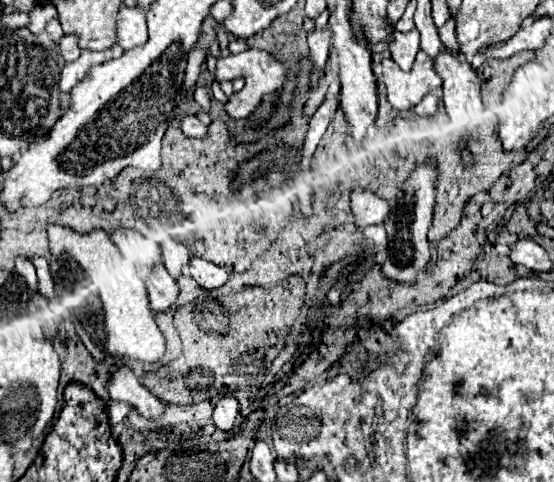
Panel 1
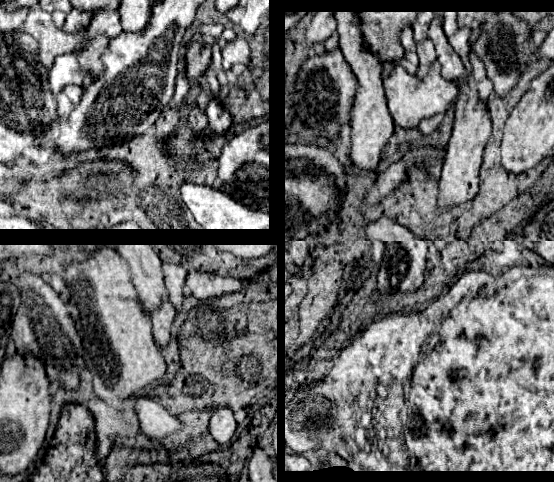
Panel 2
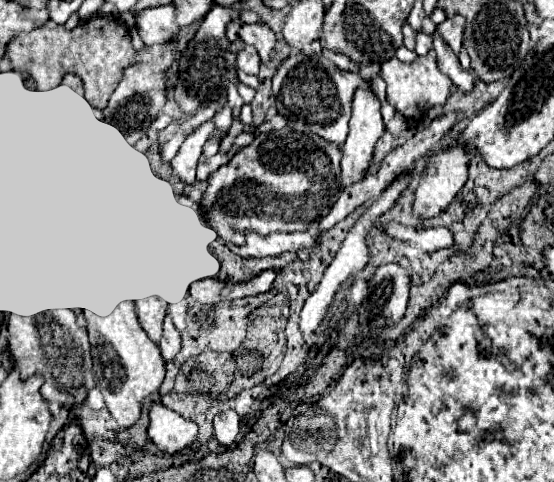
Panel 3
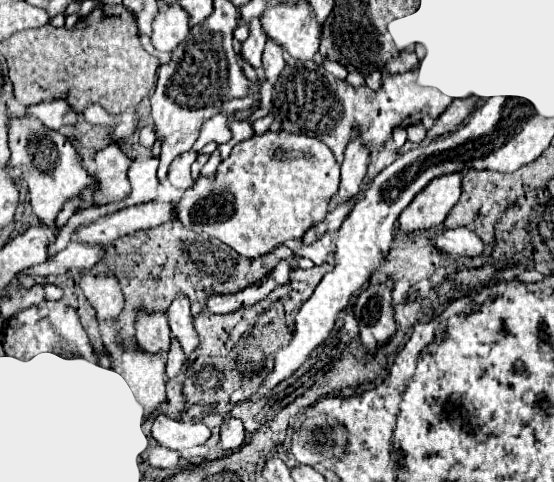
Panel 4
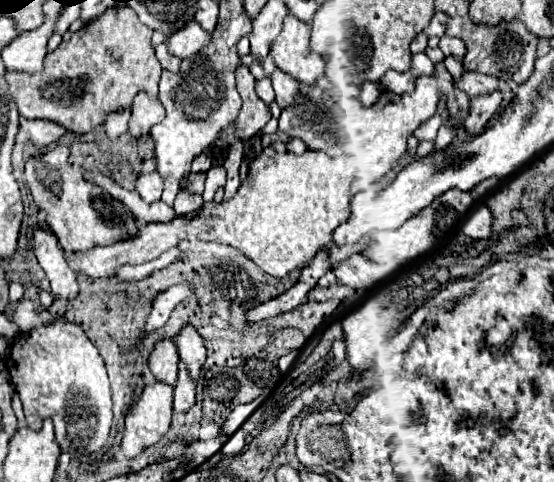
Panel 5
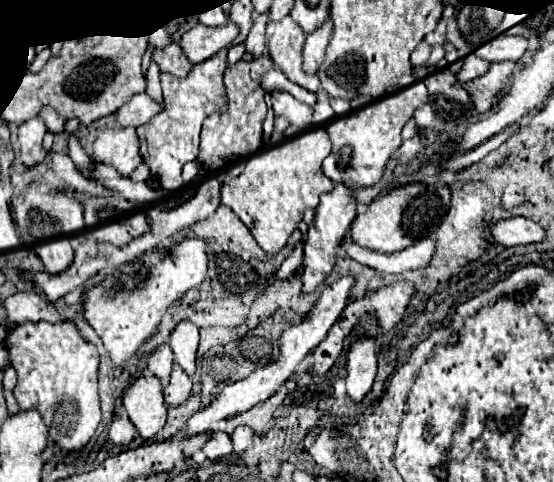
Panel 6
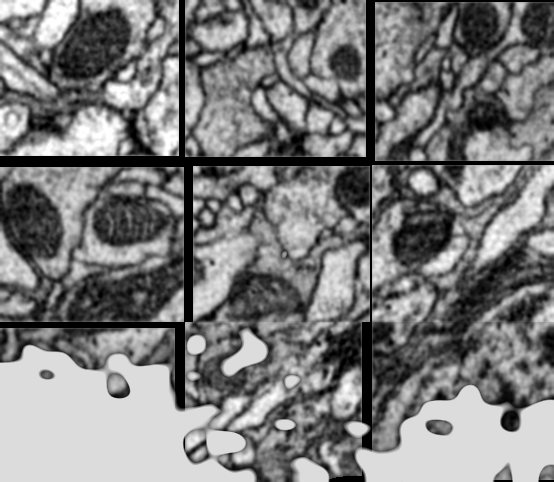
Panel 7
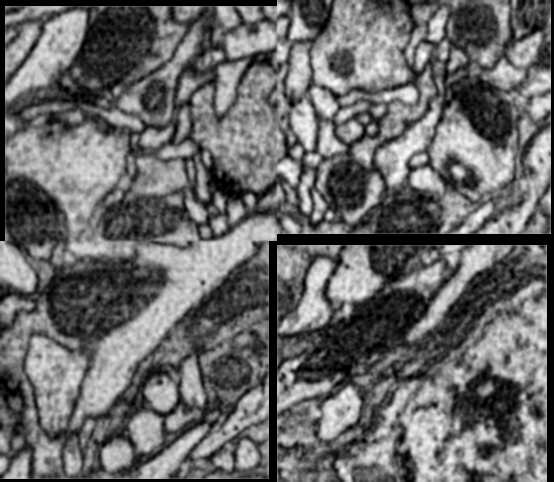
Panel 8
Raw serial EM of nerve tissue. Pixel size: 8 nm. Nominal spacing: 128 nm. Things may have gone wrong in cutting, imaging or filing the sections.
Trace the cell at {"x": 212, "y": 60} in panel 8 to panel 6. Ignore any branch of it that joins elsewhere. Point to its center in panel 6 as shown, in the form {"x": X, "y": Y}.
{"x": 172, "y": 58}

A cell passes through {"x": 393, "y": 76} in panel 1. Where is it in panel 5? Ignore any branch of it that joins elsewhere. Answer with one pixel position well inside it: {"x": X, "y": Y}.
{"x": 372, "y": 138}

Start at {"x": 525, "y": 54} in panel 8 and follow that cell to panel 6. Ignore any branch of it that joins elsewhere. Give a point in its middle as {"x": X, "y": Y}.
{"x": 505, "y": 49}

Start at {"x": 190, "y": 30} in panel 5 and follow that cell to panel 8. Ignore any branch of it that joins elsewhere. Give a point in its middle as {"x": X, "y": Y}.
{"x": 250, "y": 40}

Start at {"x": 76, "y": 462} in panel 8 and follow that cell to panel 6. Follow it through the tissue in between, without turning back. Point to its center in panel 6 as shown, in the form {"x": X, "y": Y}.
{"x": 58, "y": 371}

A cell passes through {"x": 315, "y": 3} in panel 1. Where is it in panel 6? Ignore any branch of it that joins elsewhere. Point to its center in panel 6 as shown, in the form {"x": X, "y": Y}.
{"x": 285, "y": 39}

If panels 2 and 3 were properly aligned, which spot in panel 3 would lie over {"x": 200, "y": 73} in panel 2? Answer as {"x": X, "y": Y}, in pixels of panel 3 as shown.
{"x": 209, "y": 85}

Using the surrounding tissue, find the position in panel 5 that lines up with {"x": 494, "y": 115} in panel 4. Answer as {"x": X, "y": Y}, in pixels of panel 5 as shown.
{"x": 504, "y": 122}

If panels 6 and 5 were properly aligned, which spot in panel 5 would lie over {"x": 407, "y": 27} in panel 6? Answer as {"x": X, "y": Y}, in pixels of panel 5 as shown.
{"x": 409, "y": 21}

